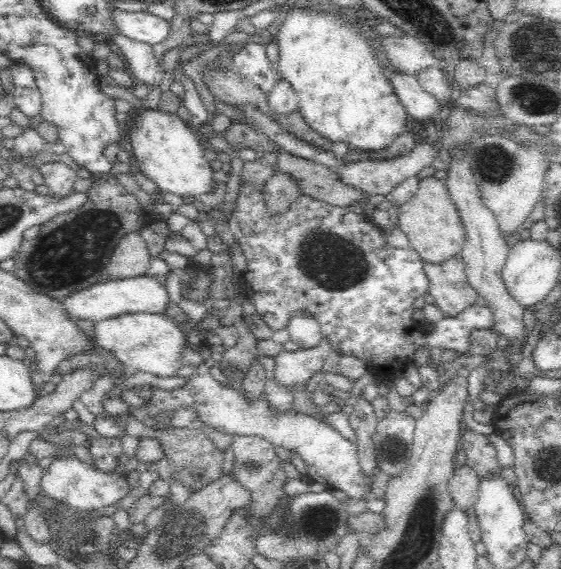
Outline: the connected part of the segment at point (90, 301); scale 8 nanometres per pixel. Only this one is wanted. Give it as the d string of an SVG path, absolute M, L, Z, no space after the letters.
M144 274L132 278L112 279L106 278L91 287L76 291L72 295L60 299L66 315L76 322L78 319L96 321L106 320L121 314L144 312L150 314L163 314L168 308L168 293L165 285L160 285L152 274Z

